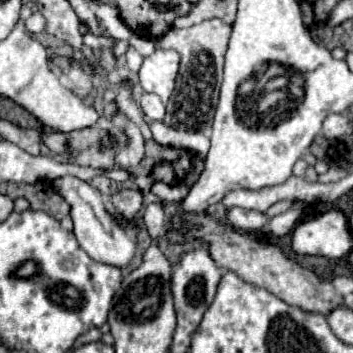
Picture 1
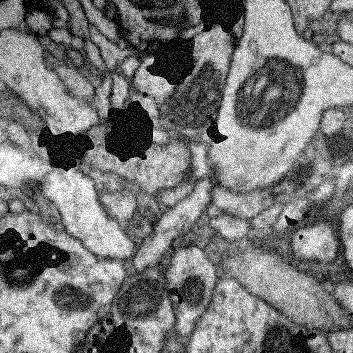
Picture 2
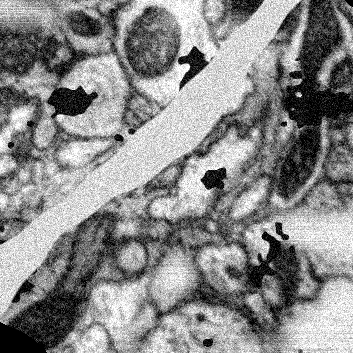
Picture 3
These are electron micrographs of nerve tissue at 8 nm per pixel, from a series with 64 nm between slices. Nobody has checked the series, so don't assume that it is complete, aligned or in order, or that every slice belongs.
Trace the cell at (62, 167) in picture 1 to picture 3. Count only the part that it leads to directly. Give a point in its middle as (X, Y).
(90, 351)

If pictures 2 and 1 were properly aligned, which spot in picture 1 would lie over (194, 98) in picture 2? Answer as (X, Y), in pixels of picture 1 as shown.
(193, 97)

